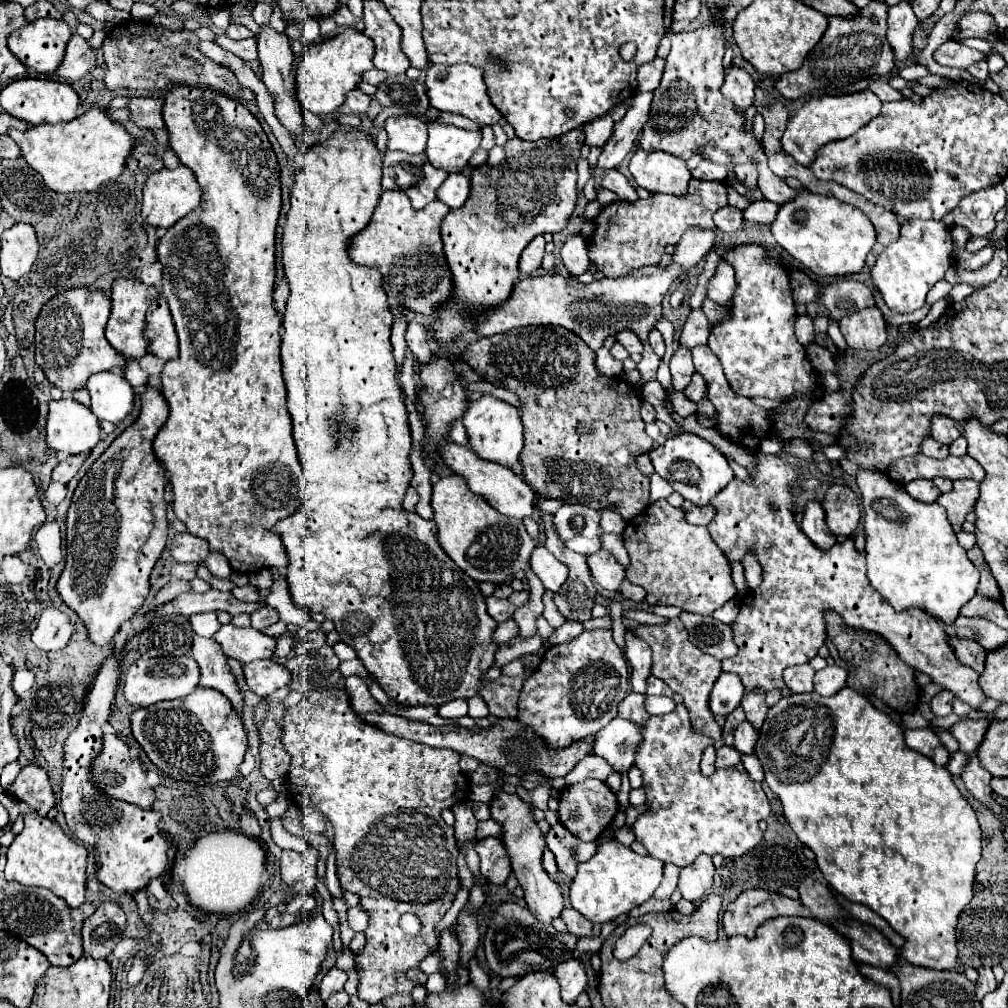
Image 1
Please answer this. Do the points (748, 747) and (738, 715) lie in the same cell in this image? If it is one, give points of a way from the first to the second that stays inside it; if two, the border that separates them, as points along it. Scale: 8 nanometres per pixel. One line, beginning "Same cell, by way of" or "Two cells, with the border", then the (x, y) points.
Two cells, with the border (734, 748), (734, 729), (736, 729), (736, 727), (740, 725), (742, 721), (745, 720)

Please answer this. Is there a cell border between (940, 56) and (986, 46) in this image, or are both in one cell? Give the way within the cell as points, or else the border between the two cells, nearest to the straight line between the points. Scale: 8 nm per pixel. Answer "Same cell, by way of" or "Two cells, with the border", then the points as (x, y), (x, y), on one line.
Two cells, with the border (960, 42), (962, 45), (965, 45), (965, 47), (977, 49), (977, 51), (980, 51), (981, 53), (986, 53), (988, 55)

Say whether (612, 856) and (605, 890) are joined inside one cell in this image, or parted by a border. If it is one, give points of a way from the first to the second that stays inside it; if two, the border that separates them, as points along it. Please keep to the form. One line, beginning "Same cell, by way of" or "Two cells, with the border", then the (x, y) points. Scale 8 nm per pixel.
Same cell, by way of (610, 873)

